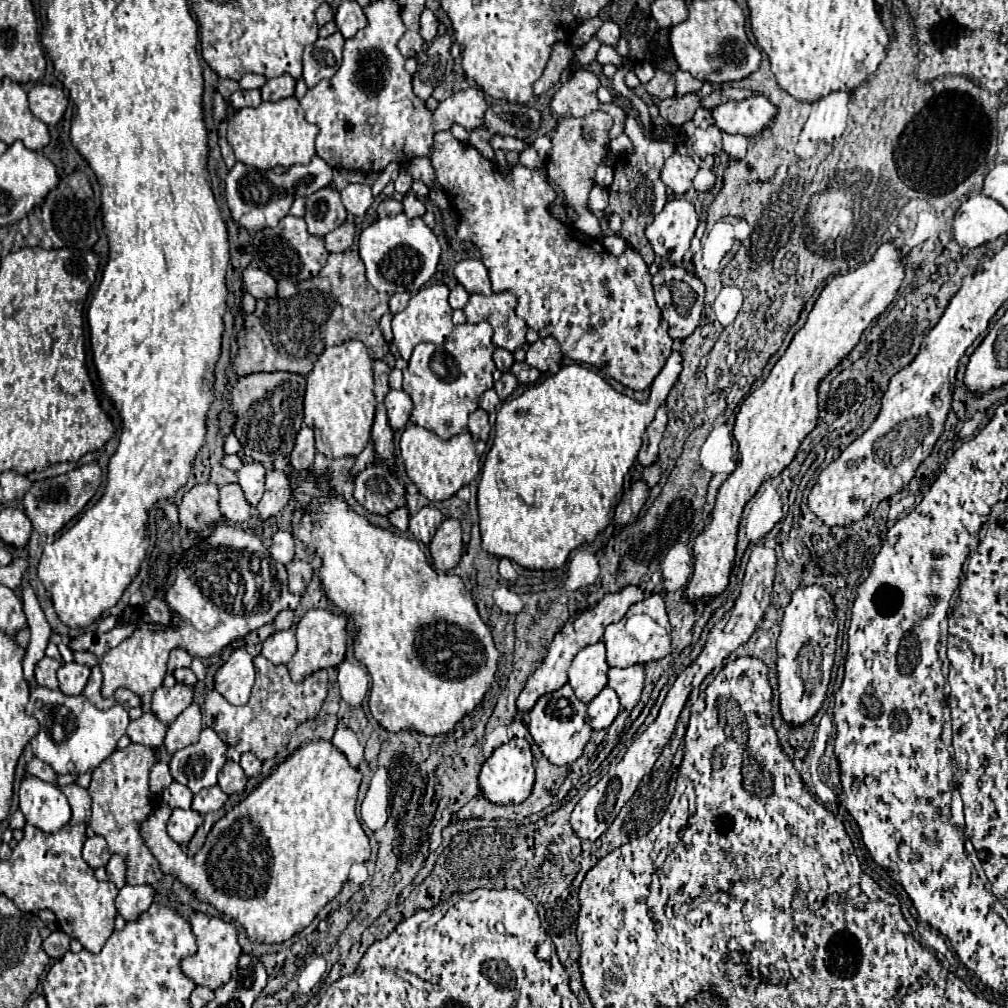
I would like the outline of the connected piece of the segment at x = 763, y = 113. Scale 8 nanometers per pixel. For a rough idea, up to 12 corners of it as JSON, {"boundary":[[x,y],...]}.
{"boundary":[[765,96],[711,110],[727,134],[757,136],[777,108]]}

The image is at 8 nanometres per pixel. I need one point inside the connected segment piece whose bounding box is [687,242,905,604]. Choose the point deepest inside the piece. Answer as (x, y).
(772, 422)

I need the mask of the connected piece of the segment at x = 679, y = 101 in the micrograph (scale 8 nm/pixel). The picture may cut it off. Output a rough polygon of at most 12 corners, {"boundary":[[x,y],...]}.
{"boundary":[[699,94],[661,100],[659,114],[681,126],[701,106]]}

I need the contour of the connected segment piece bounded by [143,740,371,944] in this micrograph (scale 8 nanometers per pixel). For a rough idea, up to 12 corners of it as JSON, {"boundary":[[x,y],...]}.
{"boundary":[[299,748],[185,860],[159,802],[165,874],[281,944],[369,860],[361,774]]}

